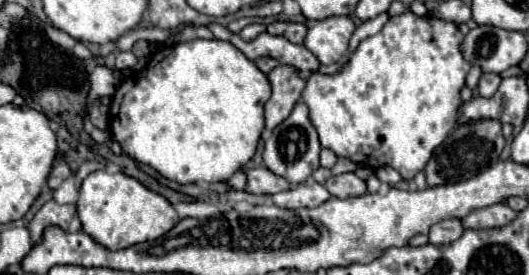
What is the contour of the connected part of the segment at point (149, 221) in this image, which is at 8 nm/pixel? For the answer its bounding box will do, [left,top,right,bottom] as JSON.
[76,166,178,251]

